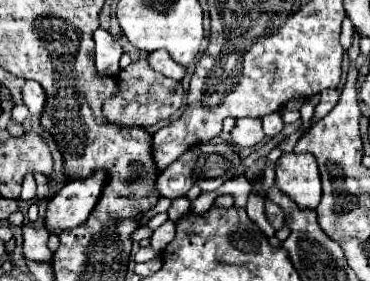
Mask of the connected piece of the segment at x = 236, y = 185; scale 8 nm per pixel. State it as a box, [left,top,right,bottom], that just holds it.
[217,176,251,208]

